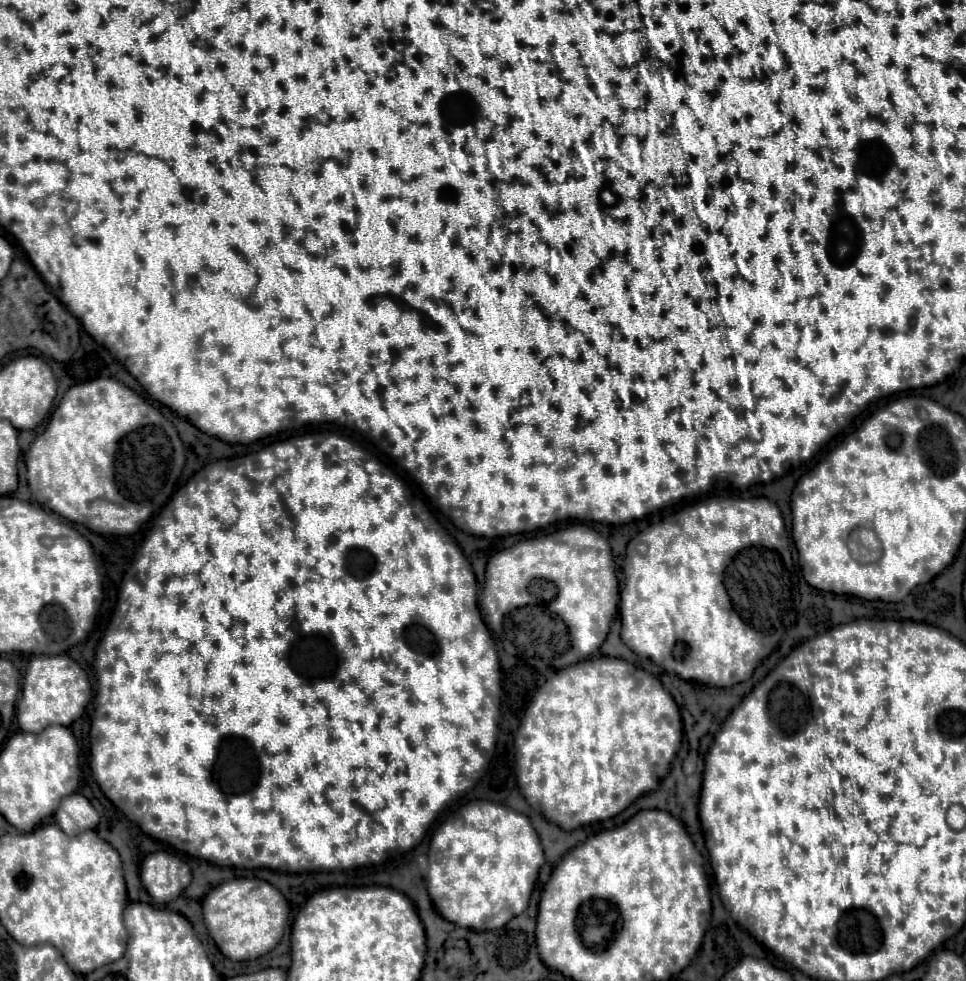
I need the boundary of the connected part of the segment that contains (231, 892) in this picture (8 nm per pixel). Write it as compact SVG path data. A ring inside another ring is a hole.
M235 878L223 882L213 888L203 900L203 918L207 932L219 950L233 962L255 960L271 952L283 936L287 914L289 904L283 894L269 882L257 878Z

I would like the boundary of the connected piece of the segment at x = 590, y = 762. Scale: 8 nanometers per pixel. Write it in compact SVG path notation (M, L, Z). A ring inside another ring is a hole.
M587 658L555 672L538 688L527 706L514 737L519 790L533 810L567 832L609 820L631 806L639 796L655 790L667 776L681 744L681 732L679 708L659 678L621 658Z

